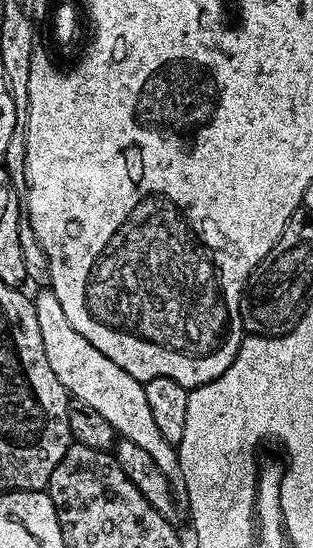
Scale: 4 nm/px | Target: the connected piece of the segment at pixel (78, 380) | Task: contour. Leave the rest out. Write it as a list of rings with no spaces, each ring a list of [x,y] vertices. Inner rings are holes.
[[[43,289],[38,294],[39,296],[34,296],[33,299],[37,313],[37,325],[41,329],[45,357],[49,357],[49,366],[53,369],[53,373],[57,373],[57,381],[61,381],[63,388],[74,398],[93,405],[93,409],[97,409],[97,413],[101,413],[101,417],[105,417],[105,421],[109,421],[111,428],[122,438],[133,441],[133,445],[141,445],[141,449],[145,449],[145,453],[149,453],[149,457],[153,457],[157,469],[161,469],[161,473],[165,473],[165,477],[171,482],[171,490],[175,492],[176,496],[185,496],[185,477],[181,477],[181,465],[176,444],[165,441],[165,437],[161,437],[161,429],[157,429],[156,423],[153,422],[149,401],[145,401],[143,384],[129,373],[125,373],[125,369],[121,369],[116,363],[109,361],[109,357],[105,357],[105,353],[93,349],[93,345],[89,345],[89,341],[85,341],[85,337],[81,337],[81,333],[77,333],[77,329],[73,329],[73,325],[69,325],[65,313],[61,309],[61,301],[57,301],[54,291]]]

